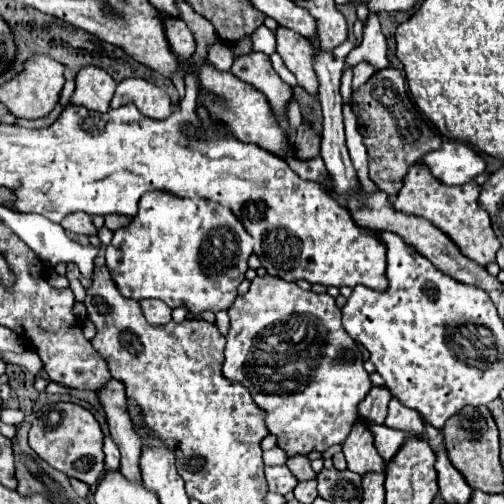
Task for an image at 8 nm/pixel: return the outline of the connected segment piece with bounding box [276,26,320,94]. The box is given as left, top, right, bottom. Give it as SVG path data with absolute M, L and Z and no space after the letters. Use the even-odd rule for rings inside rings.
M278 28L276 30L276 40L278 48L276 52L282 56L284 64L288 70L296 76L298 84L308 92L308 94L318 94L318 76L312 68L312 62L316 60L316 46L312 42L288 28Z

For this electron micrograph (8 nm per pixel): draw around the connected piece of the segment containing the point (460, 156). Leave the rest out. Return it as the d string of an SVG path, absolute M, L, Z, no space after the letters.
M444 140L440 150L428 152L422 158L422 164L430 168L432 176L450 186L466 184L486 170L482 156L478 156L470 146L454 140Z

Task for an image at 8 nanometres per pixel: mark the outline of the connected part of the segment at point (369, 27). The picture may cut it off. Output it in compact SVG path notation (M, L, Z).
M370 12L368 20L364 24L364 40L362 40L362 44L358 48L354 48L348 54L348 60L346 60L346 64L350 64L350 66L354 66L358 62L372 64L372 68L376 72L384 70L384 68L390 68L386 38L384 38L384 34L380 30L380 22L378 22L374 12Z

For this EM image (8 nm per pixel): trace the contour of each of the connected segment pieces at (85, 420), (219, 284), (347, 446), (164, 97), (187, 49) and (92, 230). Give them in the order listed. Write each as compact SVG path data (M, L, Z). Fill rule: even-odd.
M56 402L42 406L32 420L32 428L28 434L28 442L32 450L48 462L52 468L64 472L66 476L78 478L88 486L94 486L98 478L104 474L104 434L94 418L94 414L80 404L72 402Z
M148 192L148 196L140 198L140 208L132 222L116 230L112 242L106 246L106 268L112 272L112 280L116 280L118 290L126 298L158 298L170 308L186 304L192 314L200 314L202 310L218 312L230 308L246 276L250 254L252 238L226 204L200 198L188 200L168 192Z
M356 424L342 444L342 452L348 462L348 470L356 474L366 474L366 472L384 472L386 462L382 456L378 456L374 448L372 434L364 424Z
M126 78L116 86L114 98L110 102L110 108L120 108L128 102L134 102L140 114L164 120L172 114L172 102L166 92L162 92L158 86L142 80L142 78Z
M168 18L166 20L166 38L170 42L170 50L174 56L186 60L194 54L194 36L188 30L186 22L180 18Z
M76 212L72 216L68 216L64 222L62 222L62 228L68 232L68 234L78 234L78 236L96 236L98 234L98 228L94 226L92 218L84 212Z

